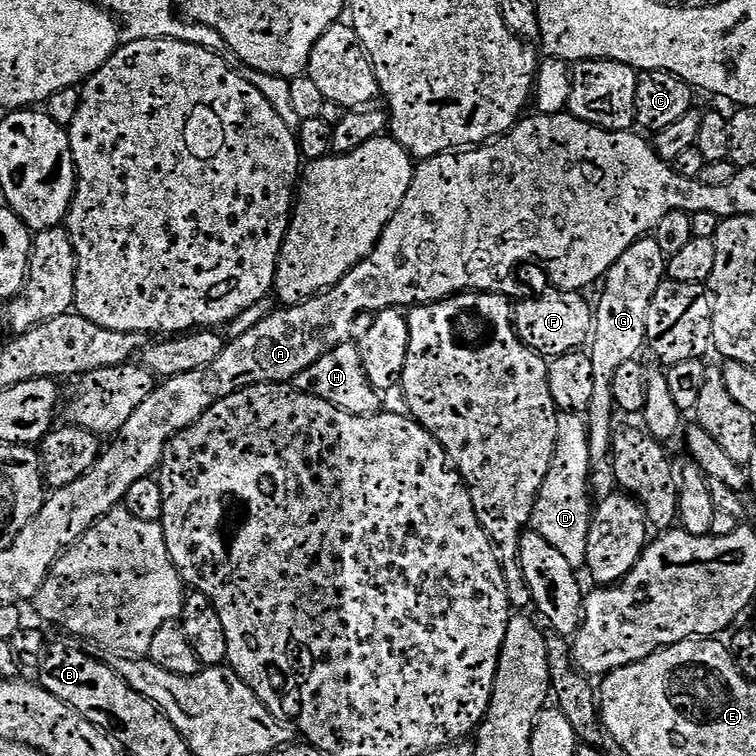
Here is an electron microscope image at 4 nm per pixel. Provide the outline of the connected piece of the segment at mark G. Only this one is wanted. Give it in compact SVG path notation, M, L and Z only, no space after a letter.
M645 238L642 240L635 240L631 246L626 250L626 254L622 254L622 258L618 258L618 262L614 262L614 266L608 271L607 276L604 277L602 281L602 287L604 287L604 293L600 296L600 301L595 301L594 304L594 335L590 341L590 355L592 361L594 362L594 398L590 398L590 406L588 407L586 413L586 419L588 422L588 441L590 442L590 454L592 455L593 465L600 466L600 463L607 461L609 459L612 450L612 438L614 435L614 427L612 428L612 412L617 411L616 403L612 397L612 383L614 382L614 374L618 374L618 369L622 367L626 362L637 359L641 354L640 351L645 351L646 341L648 338L648 315L650 314L650 306L652 305L652 299L654 294L658 294L661 284L664 283L666 279L666 273L668 271L668 260L665 254L659 246L655 238Z

